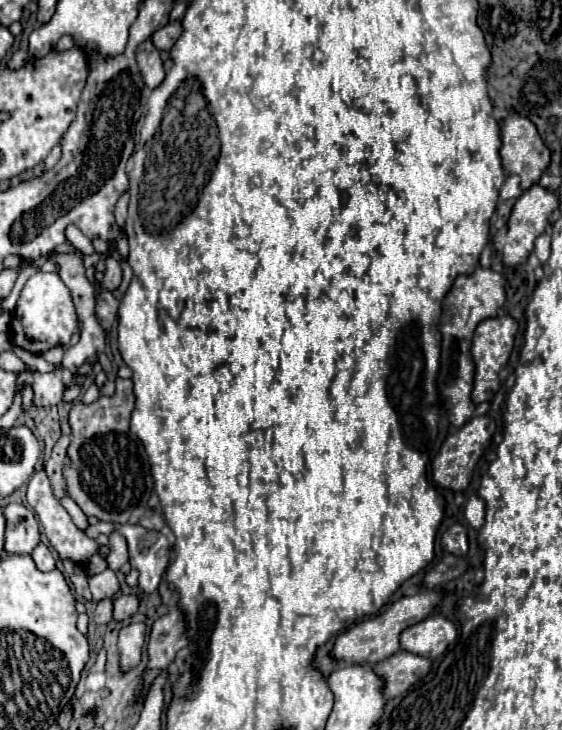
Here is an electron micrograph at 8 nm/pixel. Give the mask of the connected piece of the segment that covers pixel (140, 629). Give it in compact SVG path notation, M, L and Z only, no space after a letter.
M130 623L118 633L118 655L120 655L120 671L130 671L140 663L142 649L146 639L146 623Z

